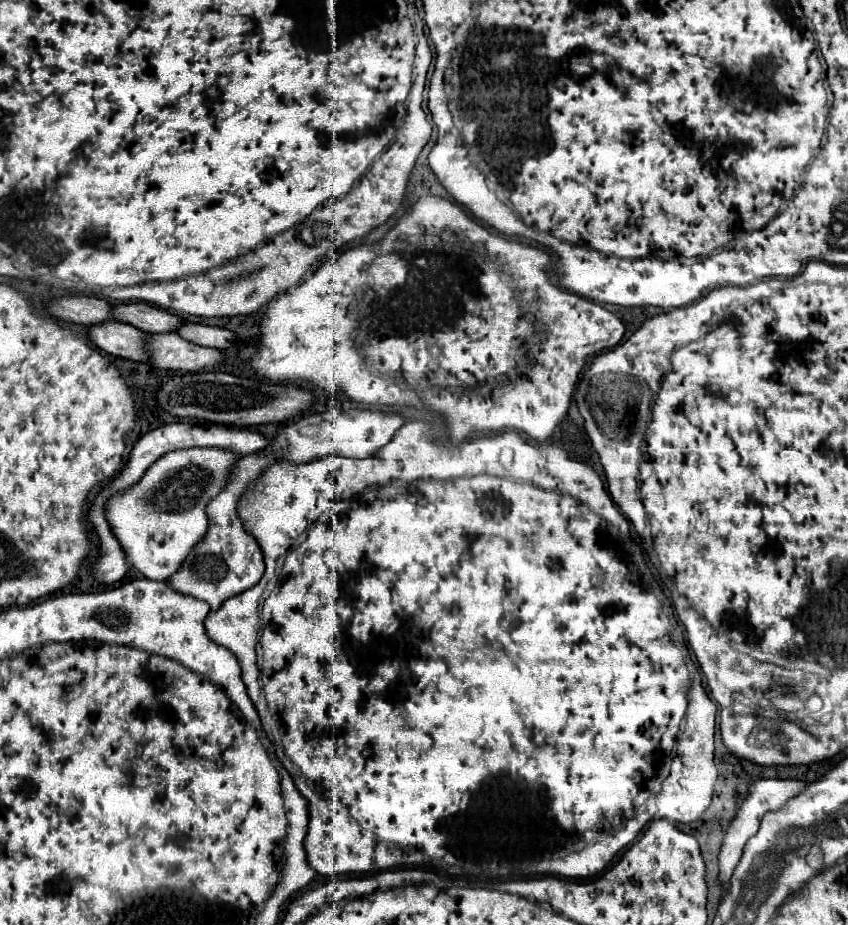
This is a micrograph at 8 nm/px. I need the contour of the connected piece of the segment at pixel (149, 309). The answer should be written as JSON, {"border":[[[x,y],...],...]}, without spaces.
{"border":[[[118,304],[114,308],[116,312],[120,312],[122,322],[132,324],[148,334],[176,332],[184,324],[180,316],[170,314],[156,306],[148,306],[148,304]]]}

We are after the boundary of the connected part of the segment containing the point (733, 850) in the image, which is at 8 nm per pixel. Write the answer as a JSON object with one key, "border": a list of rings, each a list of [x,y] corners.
{"border":[[[758,780],[750,786],[750,794],[746,798],[746,802],[742,804],[738,816],[732,820],[730,828],[726,830],[726,838],[724,838],[724,844],[722,844],[722,850],[720,850],[720,880],[726,888],[736,864],[740,862],[740,856],[742,856],[742,850],[744,850],[744,844],[748,842],[750,836],[754,836],[758,832],[758,826],[760,826],[760,820],[762,816],[768,812],[768,810],[776,810],[780,808],[786,800],[790,800],[792,796],[796,796],[800,790],[804,790],[804,782],[798,782],[798,780]]]}

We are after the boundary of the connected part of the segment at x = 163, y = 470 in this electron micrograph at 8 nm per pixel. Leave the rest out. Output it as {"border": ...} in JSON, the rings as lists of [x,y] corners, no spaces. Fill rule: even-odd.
{"border":[[[222,448],[168,452],[148,468],[136,488],[130,488],[124,496],[116,496],[116,500],[108,504],[108,520],[116,538],[124,544],[132,566],[148,580],[168,580],[182,568],[186,558],[194,554],[210,526],[206,506],[226,488],[238,460],[238,454]]]}

